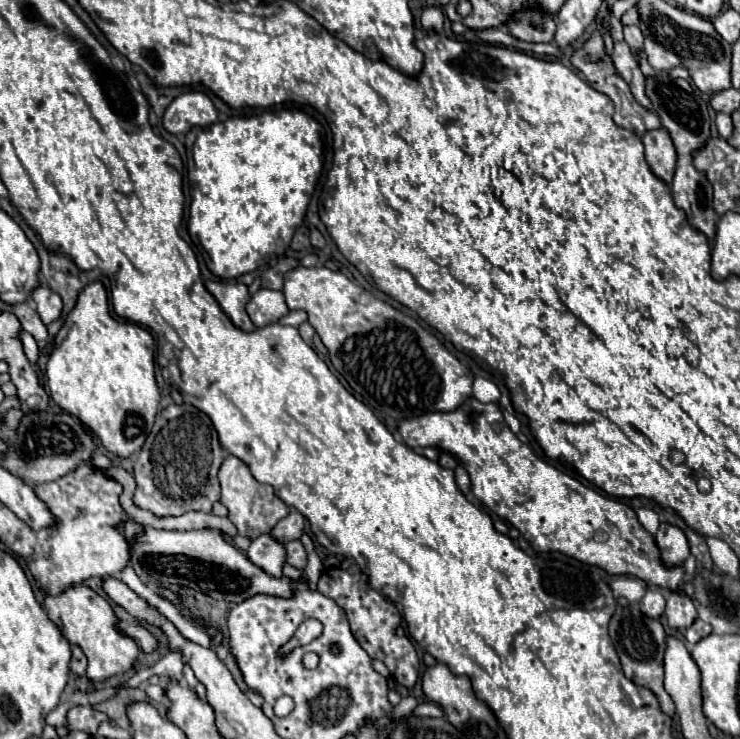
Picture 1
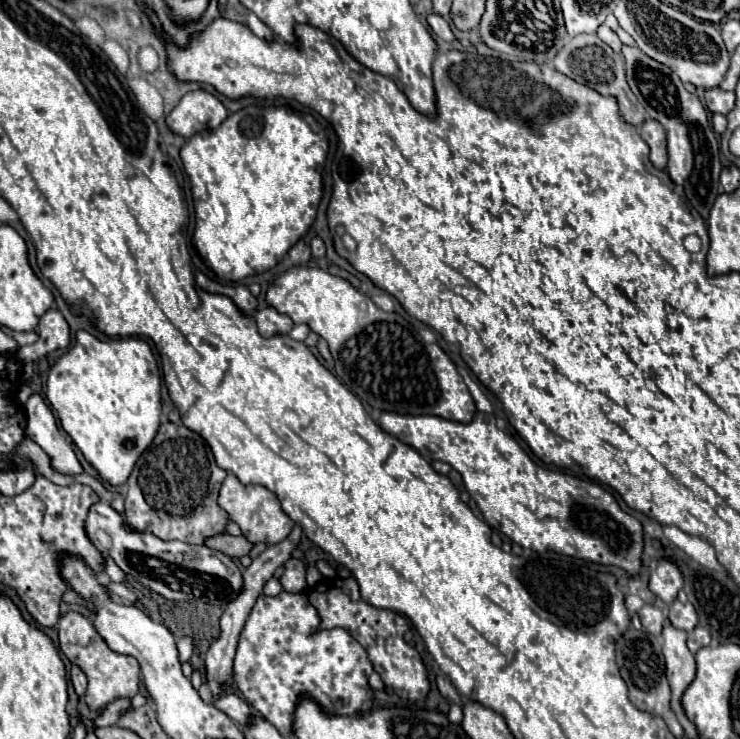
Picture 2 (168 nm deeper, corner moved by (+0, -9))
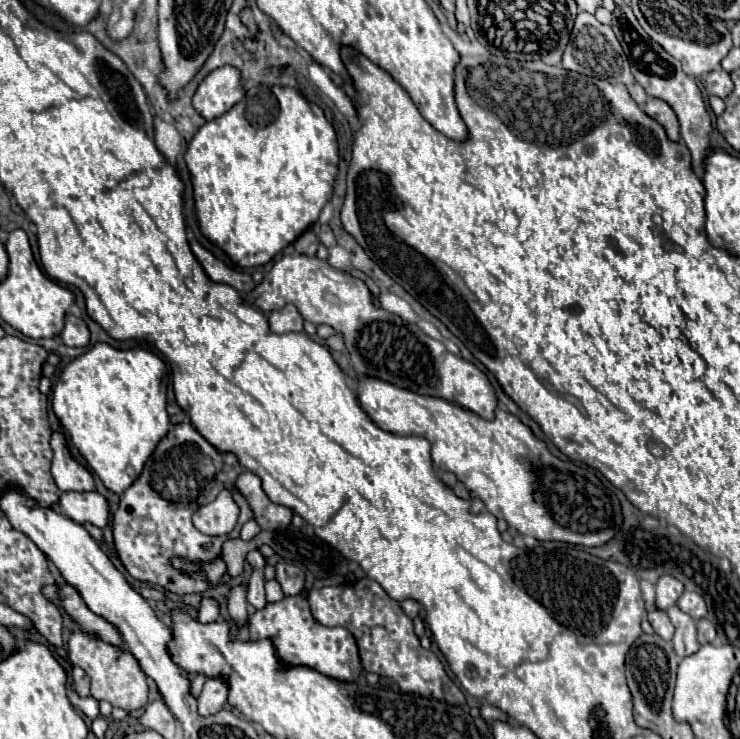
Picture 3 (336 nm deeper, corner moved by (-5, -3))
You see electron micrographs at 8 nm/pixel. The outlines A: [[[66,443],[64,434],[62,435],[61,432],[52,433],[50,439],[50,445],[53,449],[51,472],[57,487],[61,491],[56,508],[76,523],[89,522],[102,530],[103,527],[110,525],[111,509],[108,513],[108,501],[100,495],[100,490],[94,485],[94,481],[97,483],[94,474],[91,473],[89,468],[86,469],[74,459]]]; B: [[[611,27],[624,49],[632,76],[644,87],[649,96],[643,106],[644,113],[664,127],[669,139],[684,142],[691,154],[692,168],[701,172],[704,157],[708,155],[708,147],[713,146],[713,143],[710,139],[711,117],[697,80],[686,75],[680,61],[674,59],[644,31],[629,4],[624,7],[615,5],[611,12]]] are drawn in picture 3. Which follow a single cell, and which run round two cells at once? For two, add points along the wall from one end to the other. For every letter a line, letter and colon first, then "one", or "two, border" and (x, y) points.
A: two, border (96, 489), (89, 491), (66, 490), (61, 492)
B: two, border (649, 97), (656, 96), (661, 98), (675, 112), (681, 140)

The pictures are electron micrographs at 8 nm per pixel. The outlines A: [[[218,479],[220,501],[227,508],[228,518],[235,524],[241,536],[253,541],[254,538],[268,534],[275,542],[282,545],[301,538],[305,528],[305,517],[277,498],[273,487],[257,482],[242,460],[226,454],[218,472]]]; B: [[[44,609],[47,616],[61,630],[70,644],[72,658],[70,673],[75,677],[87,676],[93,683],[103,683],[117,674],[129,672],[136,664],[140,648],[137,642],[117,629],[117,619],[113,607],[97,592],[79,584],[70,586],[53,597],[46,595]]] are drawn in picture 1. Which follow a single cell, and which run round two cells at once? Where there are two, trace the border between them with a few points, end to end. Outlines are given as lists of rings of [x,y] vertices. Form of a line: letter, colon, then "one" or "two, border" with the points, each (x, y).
A: two, border (291, 508), (279, 521), (268, 533)
B: two, border (70, 645), (75, 644), (84, 654), (87, 661), (86, 674)

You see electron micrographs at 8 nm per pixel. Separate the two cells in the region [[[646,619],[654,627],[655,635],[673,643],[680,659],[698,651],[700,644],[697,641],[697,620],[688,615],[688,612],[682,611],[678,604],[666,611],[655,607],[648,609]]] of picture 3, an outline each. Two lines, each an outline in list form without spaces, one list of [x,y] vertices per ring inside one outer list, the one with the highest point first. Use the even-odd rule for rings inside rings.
[[[678,604],[670,607],[665,613],[675,627],[675,635],[671,642],[677,657],[681,659],[698,651],[700,644],[697,641],[697,620],[688,615],[688,612],[682,611]]]
[[[655,607],[648,609],[646,619],[649,620],[652,627],[654,627],[655,635],[660,636],[664,641],[672,641],[675,635],[675,627],[665,611],[660,611],[660,609]]]

